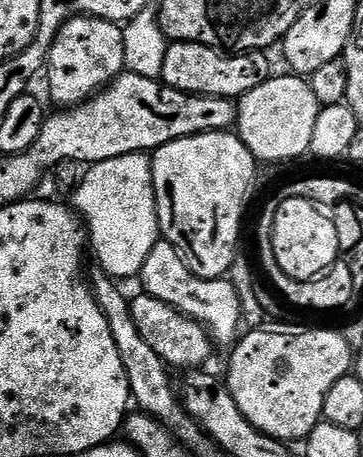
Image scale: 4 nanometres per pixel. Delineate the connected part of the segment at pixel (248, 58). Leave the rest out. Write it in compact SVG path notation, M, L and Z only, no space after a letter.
M174 42L170 44L168 54L164 54L164 70L160 79L163 84L193 96L241 98L270 79L272 69L270 69L270 60L266 56L269 55L265 51L227 54L219 52L217 48L192 42Z

